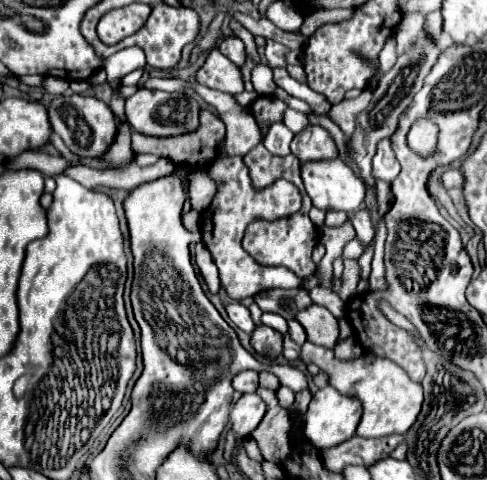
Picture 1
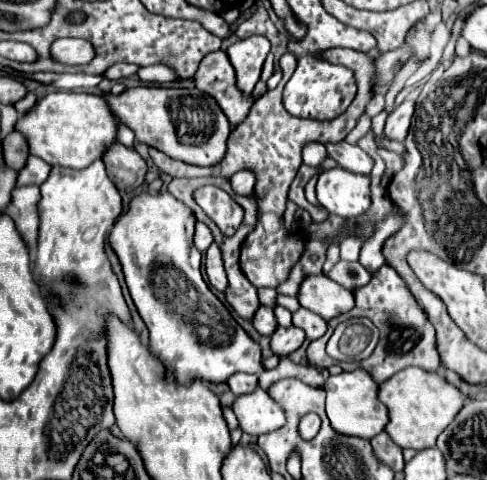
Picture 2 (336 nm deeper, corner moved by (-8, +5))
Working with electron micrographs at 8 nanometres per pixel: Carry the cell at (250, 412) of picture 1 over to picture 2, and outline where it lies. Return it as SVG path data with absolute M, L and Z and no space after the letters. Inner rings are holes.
M260 387L248 395L240 395L232 409L240 421L240 429L254 437L280 429L286 423L282 407Z

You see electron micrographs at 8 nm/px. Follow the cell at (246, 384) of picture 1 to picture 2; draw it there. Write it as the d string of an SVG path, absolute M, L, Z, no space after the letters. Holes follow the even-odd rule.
M234 373L234 375L228 379L228 385L230 385L232 393L234 393L236 397L240 397L240 395L252 393L252 391L258 387L258 377L256 377L256 375L250 375L250 373Z

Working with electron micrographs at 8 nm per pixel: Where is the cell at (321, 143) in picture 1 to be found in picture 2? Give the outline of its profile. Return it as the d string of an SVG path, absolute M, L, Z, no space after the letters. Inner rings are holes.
M346 141L340 143L326 143L326 151L328 157L334 159L342 169L348 169L352 173L362 173L362 175L370 175L372 171L372 157L362 151L358 145L350 145Z

